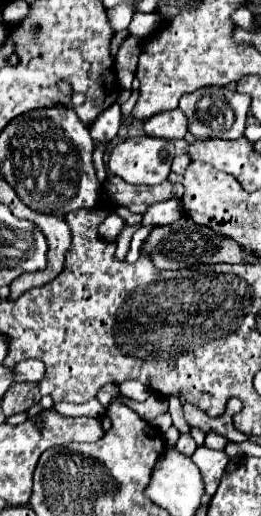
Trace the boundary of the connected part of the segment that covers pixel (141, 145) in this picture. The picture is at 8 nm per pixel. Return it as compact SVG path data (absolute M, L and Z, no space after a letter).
M129 137L109 153L109 169L133 185L159 185L167 179L175 147L167 139Z

